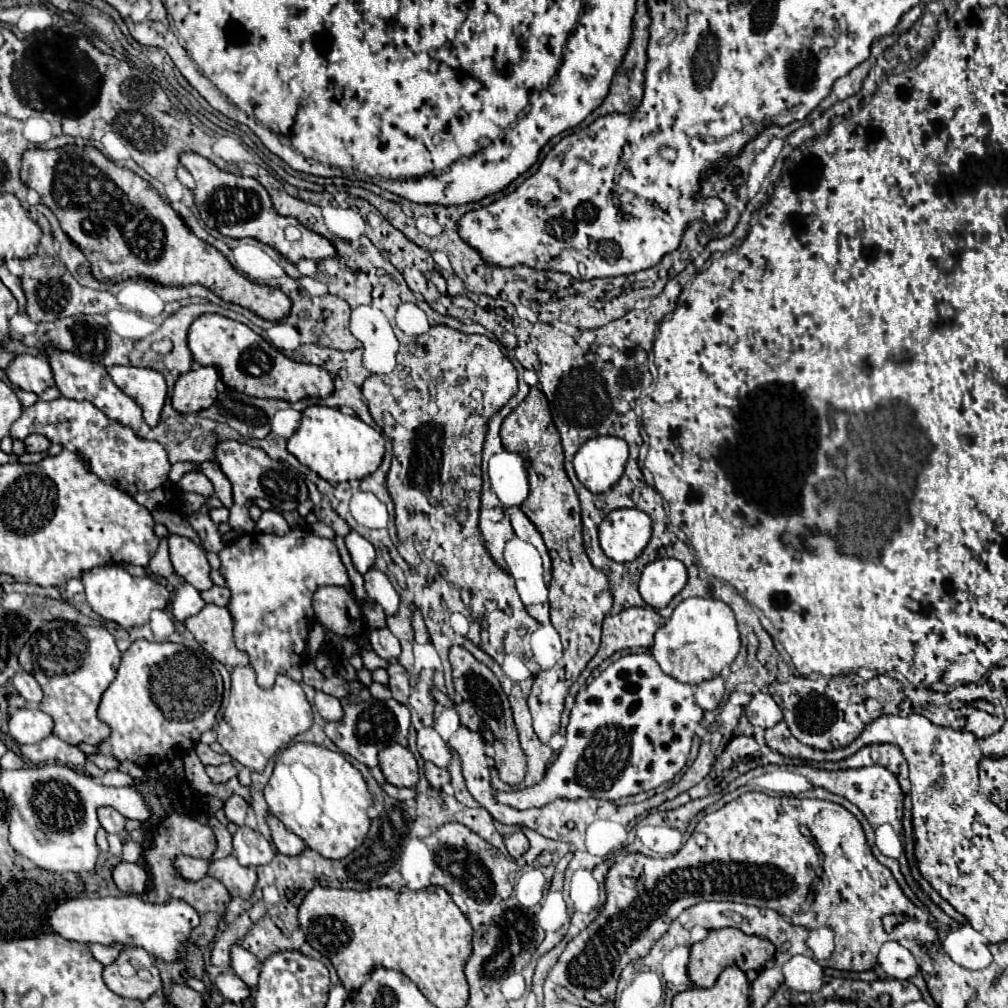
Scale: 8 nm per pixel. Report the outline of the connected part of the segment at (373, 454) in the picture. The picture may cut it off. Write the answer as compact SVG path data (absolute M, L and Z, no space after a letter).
M313 405L303 411L299 429L287 441L287 449L319 477L337 485L341 481L363 479L371 475L383 461L385 441L379 431L363 423L359 417L343 415L339 409Z

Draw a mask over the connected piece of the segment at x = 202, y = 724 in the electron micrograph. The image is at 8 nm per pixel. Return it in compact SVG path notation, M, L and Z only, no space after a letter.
M137 639L121 659L117 677L103 693L99 705L99 717L111 727L111 737L99 745L103 755L113 755L119 761L133 761L143 769L153 769L161 759L185 757L191 747L199 743L199 737L215 725L215 715L221 707L223 679L215 669L209 655L193 651L181 643L151 643L147 639Z

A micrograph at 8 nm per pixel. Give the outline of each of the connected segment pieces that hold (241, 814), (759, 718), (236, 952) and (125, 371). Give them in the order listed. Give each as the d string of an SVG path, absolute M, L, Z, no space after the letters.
M231 795L231 797L225 801L225 815L227 815L227 819L229 819L231 823L239 825L239 827L245 823L247 809L249 809L247 801L245 801L243 797L239 797L239 795Z
M757 693L751 703L745 709L745 715L749 719L751 725L755 727L773 727L775 723L779 723L783 719L781 707L773 701L773 697L769 693Z
M233 945L233 949L231 949L231 969L233 969L235 975L241 977L251 989L257 987L261 963L259 963L257 957L253 957L253 953L249 953L247 949L243 949L241 945Z
M123 365L111 367L109 375L115 385L131 399L135 399L135 403L143 409L143 421L149 427L157 427L167 399L167 385L163 375L153 369Z

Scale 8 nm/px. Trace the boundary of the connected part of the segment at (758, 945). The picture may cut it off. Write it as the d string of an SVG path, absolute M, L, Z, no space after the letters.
M723 927L723 929L717 929L717 931L709 931L705 941L699 941L691 947L691 957L689 957L687 971L689 971L691 981L697 987L713 987L717 977L721 975L721 971L725 967L737 965L743 971L749 971L749 969L761 971L765 967L765 963L769 959L773 959L773 953L775 953L775 945L769 939L745 935L743 931L733 929L733 927Z

